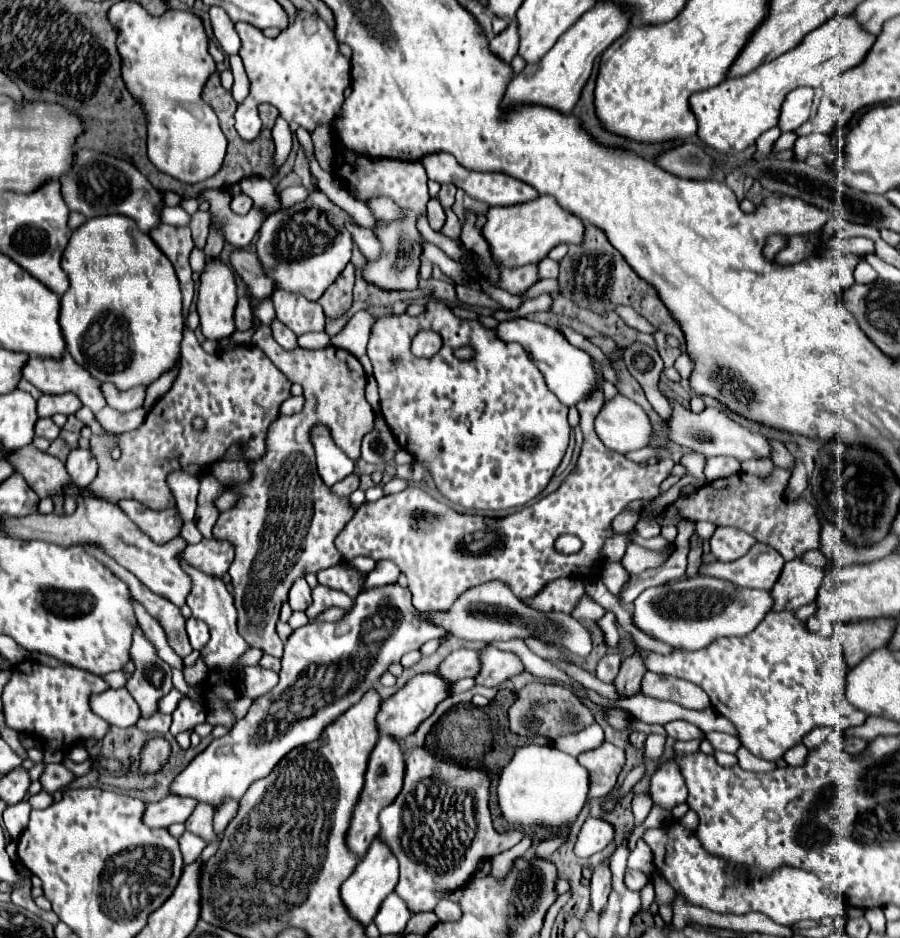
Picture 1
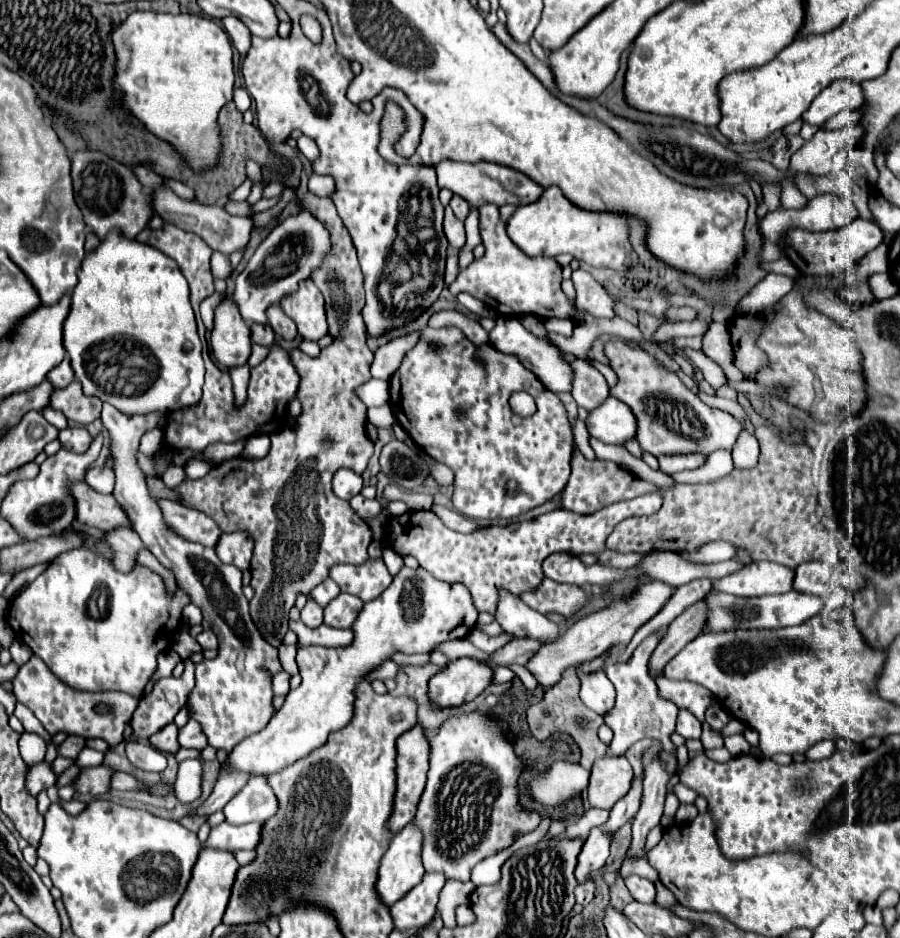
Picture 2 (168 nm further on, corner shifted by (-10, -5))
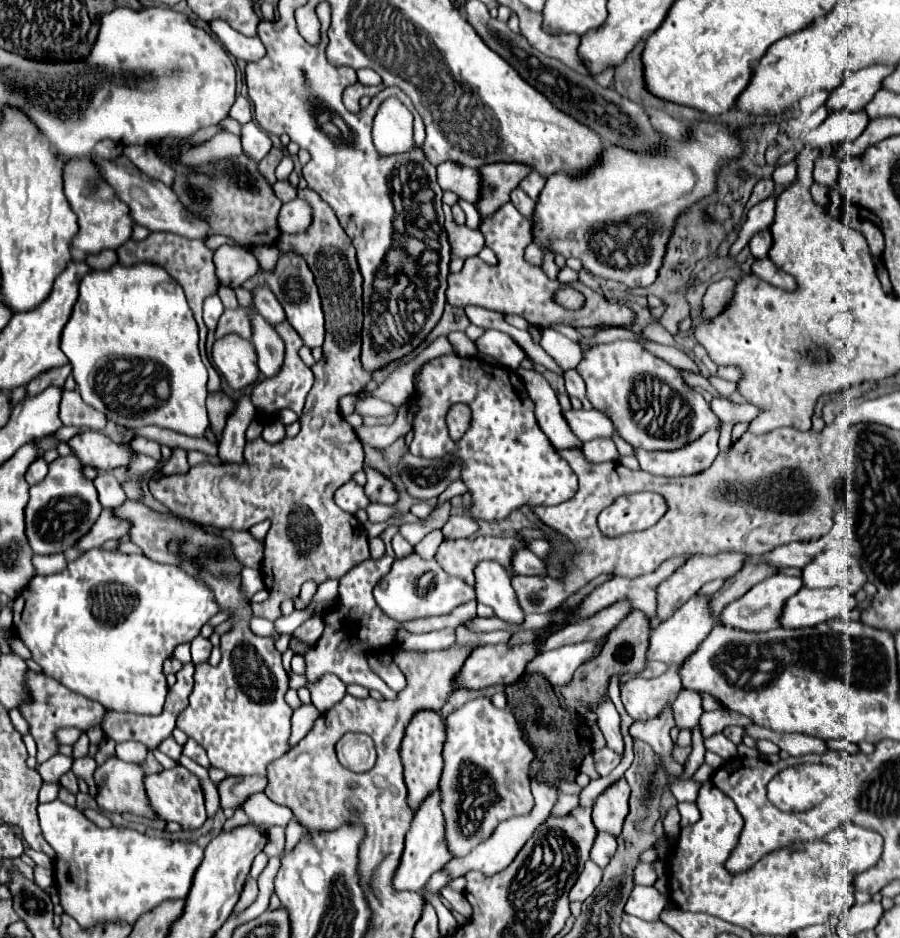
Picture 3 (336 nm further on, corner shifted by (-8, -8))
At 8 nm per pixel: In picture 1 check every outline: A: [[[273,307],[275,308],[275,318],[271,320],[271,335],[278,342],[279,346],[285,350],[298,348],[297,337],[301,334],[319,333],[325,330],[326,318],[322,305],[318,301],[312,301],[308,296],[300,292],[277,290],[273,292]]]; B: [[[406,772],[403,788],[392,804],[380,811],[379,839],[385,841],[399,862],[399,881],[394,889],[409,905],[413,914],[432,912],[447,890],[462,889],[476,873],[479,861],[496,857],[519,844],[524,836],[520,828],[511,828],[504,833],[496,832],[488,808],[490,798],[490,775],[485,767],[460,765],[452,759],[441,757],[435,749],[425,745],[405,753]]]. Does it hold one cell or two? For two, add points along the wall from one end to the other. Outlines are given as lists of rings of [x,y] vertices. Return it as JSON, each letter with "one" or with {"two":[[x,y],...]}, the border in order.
{"A":{"two":[[275,318],[277,317],[282,321],[297,336]]},"B":"one"}

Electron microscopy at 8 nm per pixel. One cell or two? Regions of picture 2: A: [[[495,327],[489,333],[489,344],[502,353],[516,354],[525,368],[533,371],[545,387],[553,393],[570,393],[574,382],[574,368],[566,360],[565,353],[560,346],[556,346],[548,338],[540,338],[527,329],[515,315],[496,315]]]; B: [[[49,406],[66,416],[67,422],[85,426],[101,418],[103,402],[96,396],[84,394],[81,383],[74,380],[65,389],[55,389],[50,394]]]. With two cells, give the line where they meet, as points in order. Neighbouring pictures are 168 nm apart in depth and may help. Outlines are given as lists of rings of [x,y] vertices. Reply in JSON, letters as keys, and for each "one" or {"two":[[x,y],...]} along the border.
{"A":"one","B":"one"}

